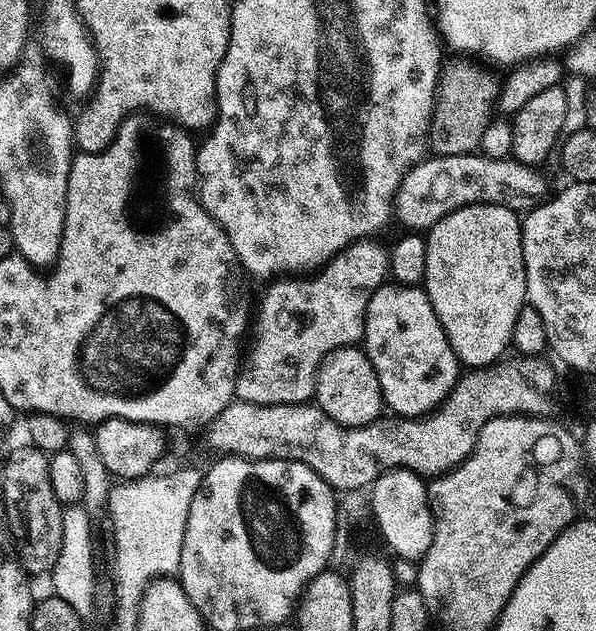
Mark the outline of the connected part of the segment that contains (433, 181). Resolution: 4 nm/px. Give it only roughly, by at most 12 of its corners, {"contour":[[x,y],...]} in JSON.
{"contour":[[481,152],[428,156],[394,218],[427,232],[479,202],[527,212],[550,194],[537,167]]}

